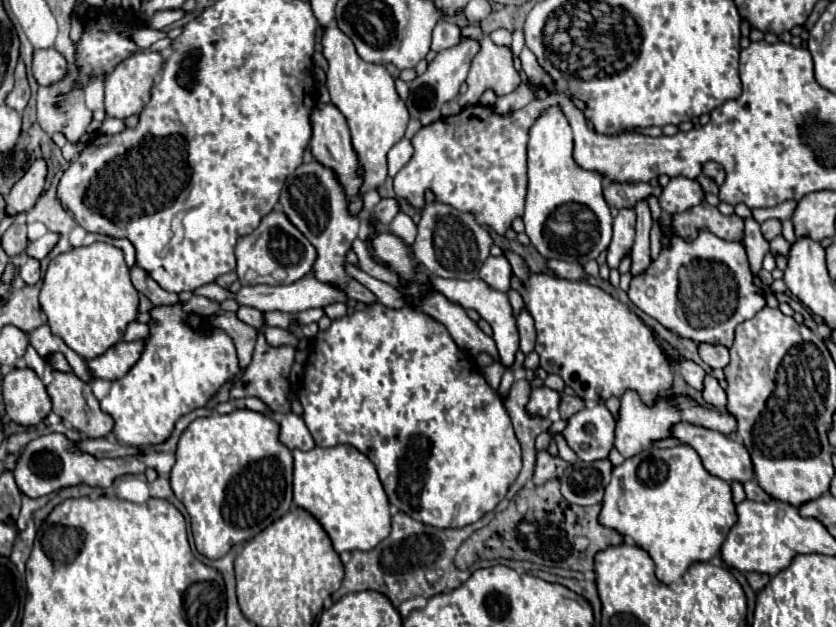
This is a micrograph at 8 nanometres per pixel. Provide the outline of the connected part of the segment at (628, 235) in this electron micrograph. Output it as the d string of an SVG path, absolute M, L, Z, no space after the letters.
M621 209L613 219L613 241L607 249L607 265L609 269L617 269L621 259L629 255L635 239L635 211Z

